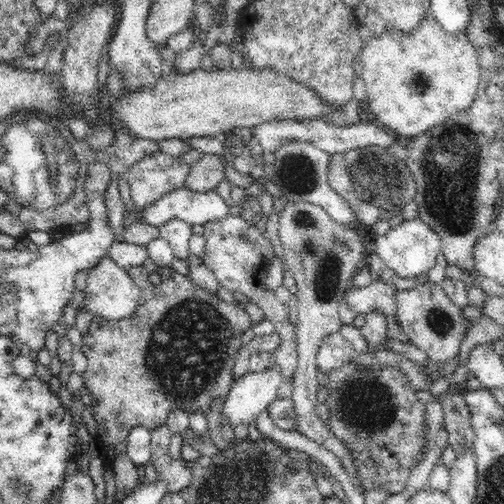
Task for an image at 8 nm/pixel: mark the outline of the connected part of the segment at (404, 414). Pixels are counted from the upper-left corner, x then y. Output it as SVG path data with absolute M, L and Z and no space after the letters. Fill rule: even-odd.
M350 362L341 368L332 370L326 374L329 389L328 399L324 402L330 410L330 423L328 428L336 435L336 438L345 444L352 455L360 461L374 460L377 467L377 489L391 494L404 491L411 471L422 460L420 452L426 442L425 411L428 404L424 404L416 398L416 391L409 378L402 374L398 368L379 366L360 368L357 362Z

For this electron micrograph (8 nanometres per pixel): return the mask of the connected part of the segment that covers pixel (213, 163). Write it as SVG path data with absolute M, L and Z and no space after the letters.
M203 154L202 158L191 166L184 187L192 192L208 192L216 190L225 179L225 164L219 156Z

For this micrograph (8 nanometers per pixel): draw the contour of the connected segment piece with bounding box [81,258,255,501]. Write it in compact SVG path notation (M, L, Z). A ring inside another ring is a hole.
M148 258L140 266L129 266L127 274L140 287L135 311L122 320L107 321L94 315L81 347L88 359L88 368L82 377L84 389L90 392L92 400L91 409L96 420L95 439L105 456L112 455L115 458L111 469L116 480L115 501L124 500L140 484L137 467L127 455L129 432L136 427L152 430L166 423L175 409L188 414L199 411L206 413L212 402L225 399L231 384L235 382L232 370L244 344L244 332L255 325L244 309L198 288L188 276L172 270L172 267L160 268ZM152 272L162 276L160 284L150 283Z

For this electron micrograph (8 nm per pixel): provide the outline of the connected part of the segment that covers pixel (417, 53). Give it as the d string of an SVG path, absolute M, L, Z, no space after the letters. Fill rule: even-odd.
M432 16L424 18L420 26L410 34L386 27L381 35L373 37L363 46L357 60L361 63L360 76L366 85L367 99L364 102L374 114L374 120L378 120L381 126L386 126L393 134L410 138L419 136L432 126L442 124L450 116L470 108L480 82L479 54L469 41L466 31L450 34L440 27Z

